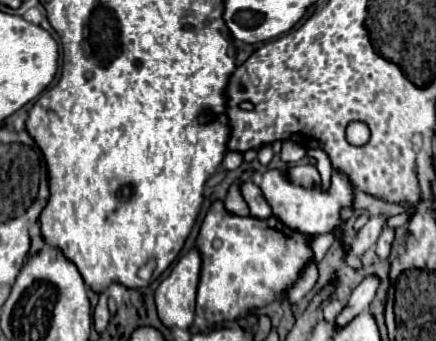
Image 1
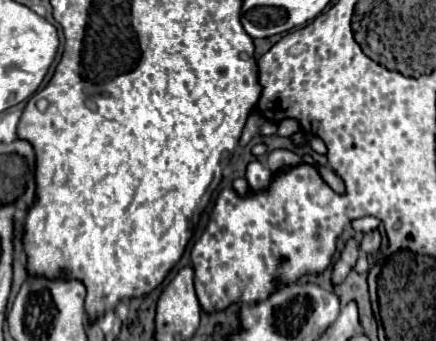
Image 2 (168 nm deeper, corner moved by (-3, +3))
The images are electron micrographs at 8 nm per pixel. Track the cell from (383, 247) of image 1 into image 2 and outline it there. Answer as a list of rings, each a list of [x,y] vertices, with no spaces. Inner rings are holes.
[[[375,229],[375,231],[369,231],[369,233],[363,235],[363,239],[361,239],[361,243],[359,243],[359,249],[365,251],[365,253],[373,253],[373,251],[379,249],[379,243],[381,243],[381,235],[379,235],[379,231]]]

